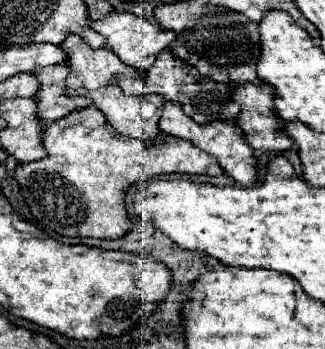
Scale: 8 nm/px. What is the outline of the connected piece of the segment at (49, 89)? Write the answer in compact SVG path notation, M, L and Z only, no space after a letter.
M51 65L45 69L35 69L35 77L41 81L41 89L37 95L37 115L41 117L41 121L51 123L59 117L67 117L67 113L75 109L91 105L89 99L85 99L83 103L71 103L69 97L65 97L65 79L69 77L69 73L69 65Z

